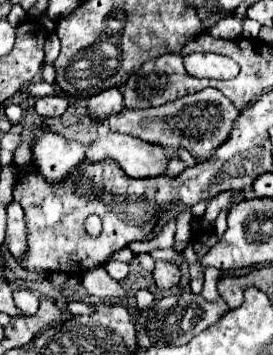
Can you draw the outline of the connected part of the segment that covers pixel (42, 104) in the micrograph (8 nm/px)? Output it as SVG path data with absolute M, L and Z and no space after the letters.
M61 95L39 97L35 103L35 111L43 117L59 117L67 109L67 99Z

